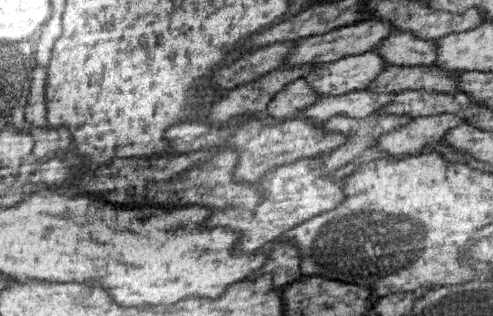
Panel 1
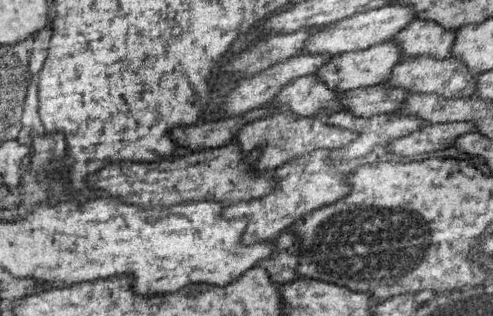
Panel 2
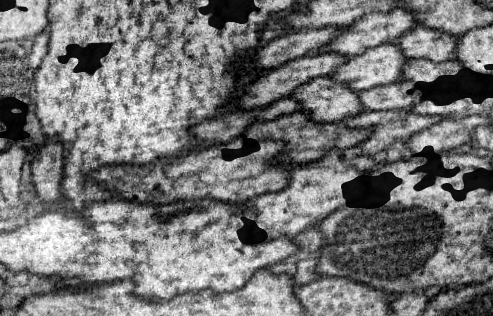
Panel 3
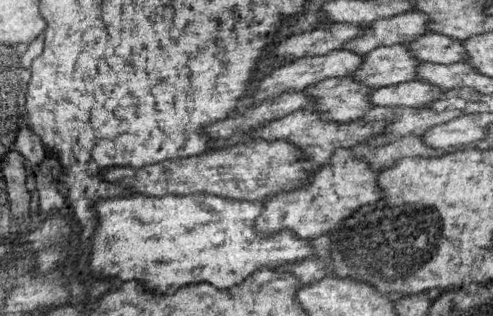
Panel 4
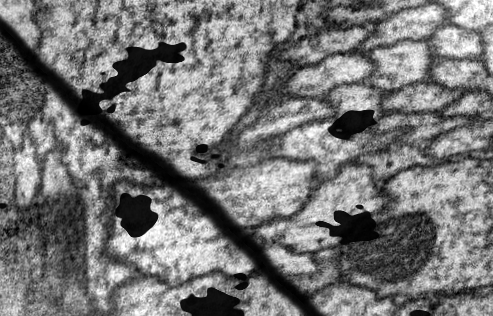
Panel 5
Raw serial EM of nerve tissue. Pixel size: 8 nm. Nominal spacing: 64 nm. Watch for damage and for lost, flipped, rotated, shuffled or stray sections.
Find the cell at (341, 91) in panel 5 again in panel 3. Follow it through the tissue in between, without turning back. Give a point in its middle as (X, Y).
(329, 103)

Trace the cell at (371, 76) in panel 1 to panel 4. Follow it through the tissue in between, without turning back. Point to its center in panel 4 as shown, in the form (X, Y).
(388, 66)

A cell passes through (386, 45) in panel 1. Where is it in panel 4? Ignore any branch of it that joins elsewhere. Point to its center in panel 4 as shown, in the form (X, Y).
(434, 49)

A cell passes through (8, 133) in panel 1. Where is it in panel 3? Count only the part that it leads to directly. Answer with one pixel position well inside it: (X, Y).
(9, 164)

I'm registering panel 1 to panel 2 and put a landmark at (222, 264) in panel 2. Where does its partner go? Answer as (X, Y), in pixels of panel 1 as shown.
(220, 273)

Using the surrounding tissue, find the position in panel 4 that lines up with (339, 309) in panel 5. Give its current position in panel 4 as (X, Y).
(344, 299)

